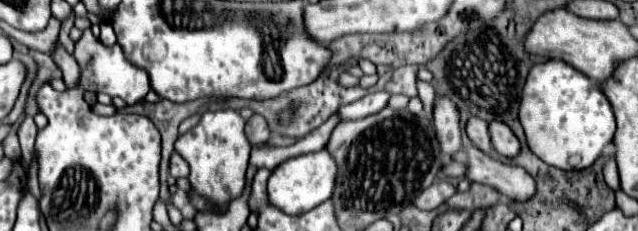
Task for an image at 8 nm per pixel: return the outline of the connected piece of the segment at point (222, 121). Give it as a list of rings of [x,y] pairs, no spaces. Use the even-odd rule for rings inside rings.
[[[217,110],[217,112],[205,112],[199,120],[197,126],[193,126],[189,132],[185,132],[183,136],[177,138],[175,142],[175,152],[179,152],[181,156],[185,156],[185,160],[189,160],[189,182],[193,186],[191,190],[191,204],[203,212],[209,210],[211,204],[217,206],[227,206],[233,198],[239,198],[243,188],[245,188],[245,172],[247,172],[247,164],[249,164],[249,140],[245,136],[245,118],[241,118],[239,112],[235,110]]]

